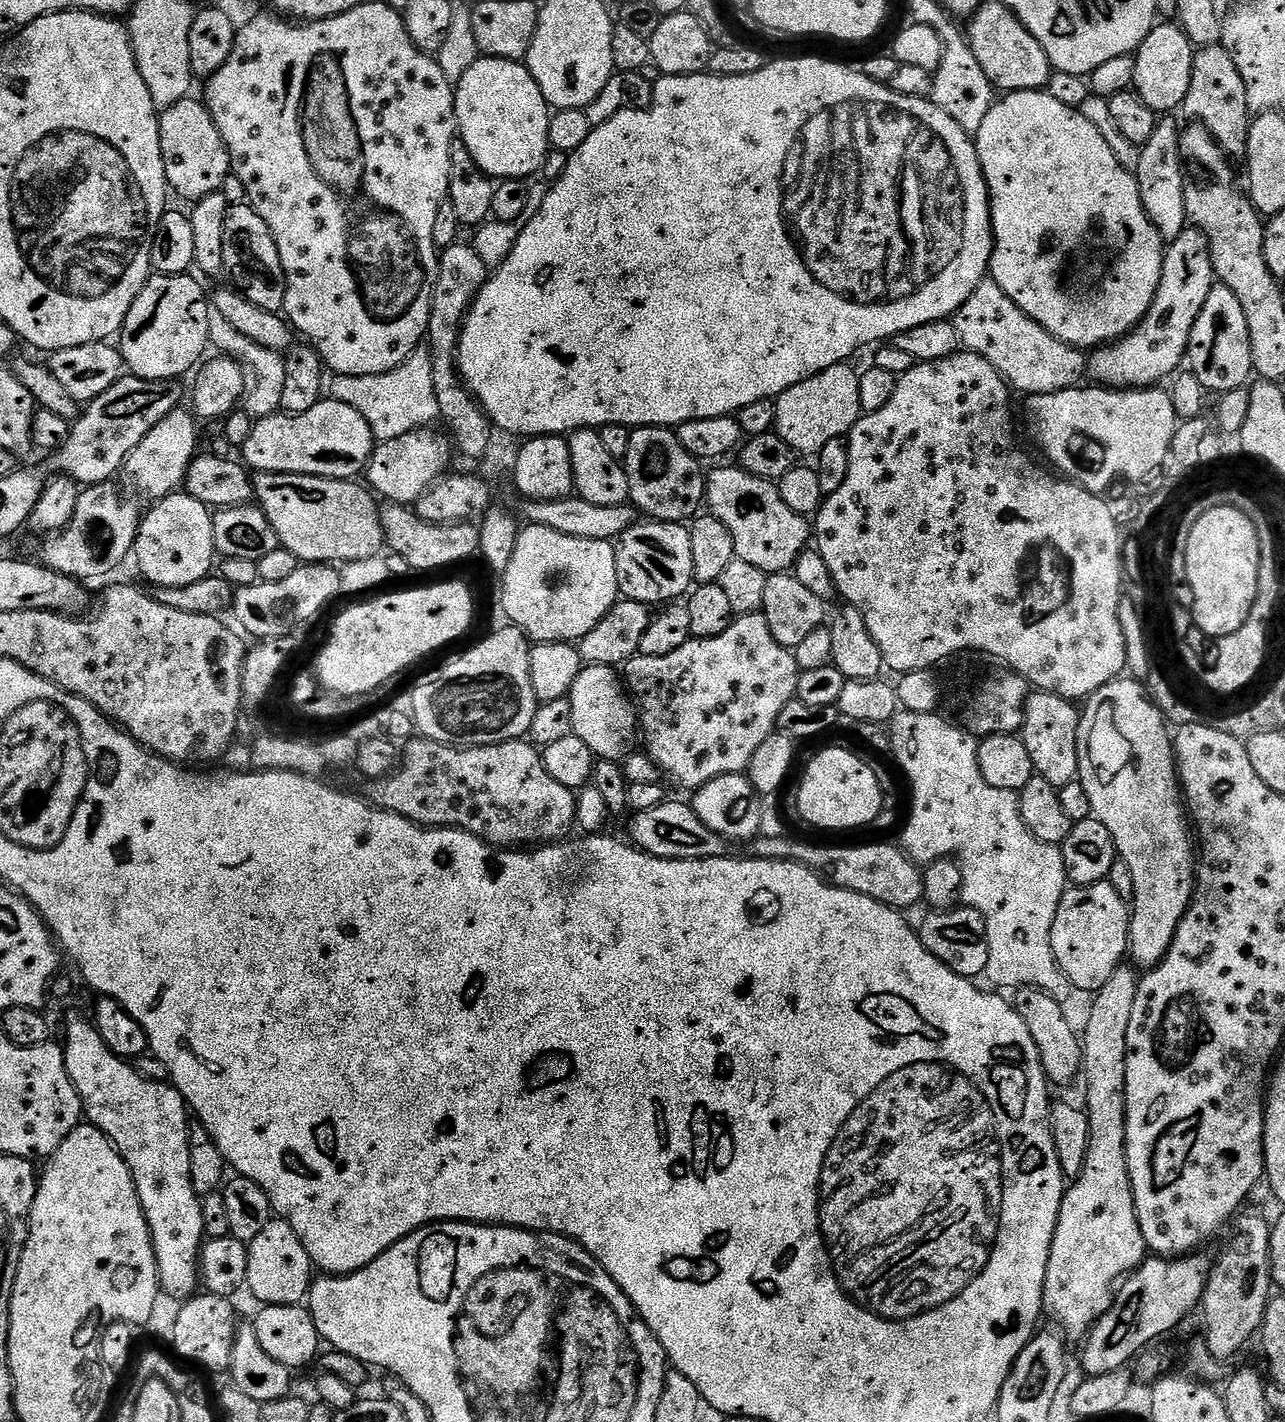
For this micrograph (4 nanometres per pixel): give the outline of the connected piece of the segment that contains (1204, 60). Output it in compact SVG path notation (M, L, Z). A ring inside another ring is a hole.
M1221 43L1196 48L1195 53L1194 70L1190 74L1190 90L1184 99L1182 112L1189 116L1187 118L1189 121L1208 128L1218 142L1218 146L1224 149L1229 157L1243 157L1248 151L1250 113L1242 74L1238 74L1238 66L1234 66L1234 58L1230 58L1230 54Z

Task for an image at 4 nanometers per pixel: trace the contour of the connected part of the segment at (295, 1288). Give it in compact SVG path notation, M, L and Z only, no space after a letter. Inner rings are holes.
M273 1218L266 1230L248 1244L248 1257L250 1266L246 1288L252 1291L254 1299L261 1300L261 1305L305 1303L314 1279L314 1265L310 1254L306 1254L306 1246L298 1242L298 1234L290 1230L286 1220Z

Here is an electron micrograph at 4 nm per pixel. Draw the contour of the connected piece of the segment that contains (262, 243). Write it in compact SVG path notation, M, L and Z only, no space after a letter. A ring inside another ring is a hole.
M245 202L233 204L226 214L226 230L222 234L222 258L224 270L231 287L246 297L254 306L267 312L279 313L284 307L286 282L282 270L282 258L278 258L278 246L270 234L270 226L258 218L252 205Z

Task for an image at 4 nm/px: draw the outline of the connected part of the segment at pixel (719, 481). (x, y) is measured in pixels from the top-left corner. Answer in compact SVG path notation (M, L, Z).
M724 466L713 467L716 469L707 473L704 486L706 508L719 518L726 530L730 530L736 559L750 562L750 566L758 566L758 570L769 574L788 572L809 547L809 521L794 514L794 510L782 502L782 494L773 481L758 478L739 466L720 467Z

